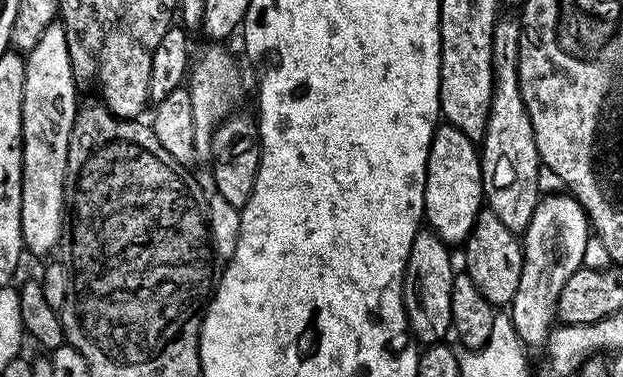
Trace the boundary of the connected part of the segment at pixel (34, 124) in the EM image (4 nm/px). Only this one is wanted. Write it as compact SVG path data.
M54 20L42 31L38 43L27 50L24 63L24 98L22 99L22 235L25 250L44 257L66 233L64 180L70 131L78 112L78 86L66 47L66 31Z

